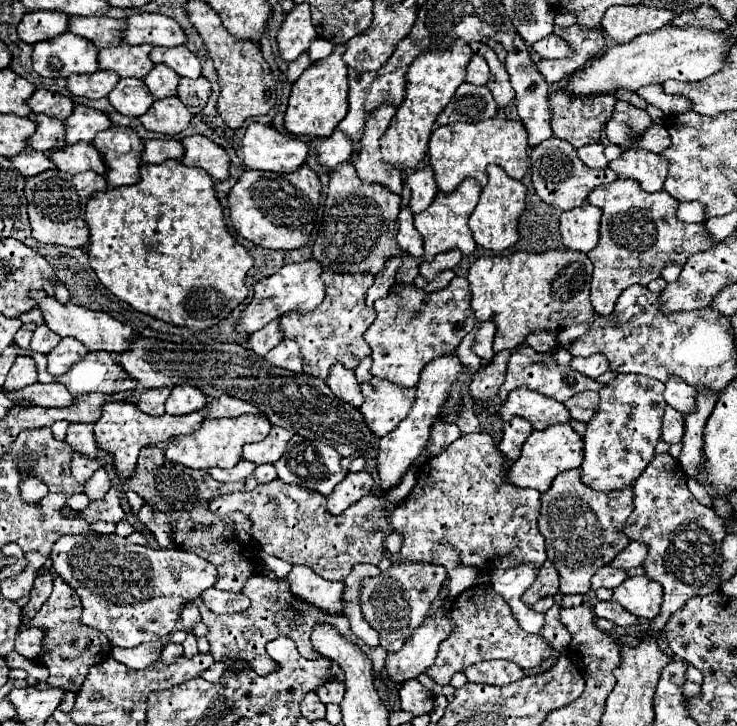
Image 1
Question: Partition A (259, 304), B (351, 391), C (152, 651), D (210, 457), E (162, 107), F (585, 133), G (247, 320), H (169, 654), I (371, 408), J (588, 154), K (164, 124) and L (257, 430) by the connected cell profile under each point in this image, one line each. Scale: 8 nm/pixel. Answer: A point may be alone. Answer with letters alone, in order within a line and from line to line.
A G
B
C
D L
E K
F
H
I
J

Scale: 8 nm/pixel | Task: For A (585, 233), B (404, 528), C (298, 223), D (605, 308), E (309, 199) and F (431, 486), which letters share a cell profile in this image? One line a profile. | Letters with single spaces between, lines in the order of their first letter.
A
B F
C E
D

